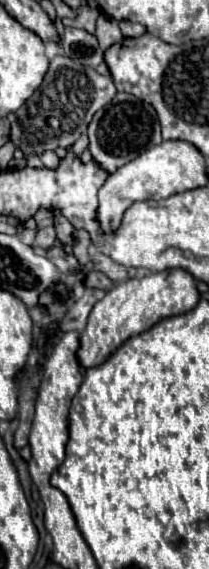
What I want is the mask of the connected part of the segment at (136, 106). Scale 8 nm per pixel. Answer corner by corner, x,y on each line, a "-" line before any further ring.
119,92
113,100
119,102
111,102
105,108
97,110
97,114
89,124
89,150
93,154
93,160
99,162
107,172
115,172
117,168
131,162
135,156
143,152
143,128
145,128
145,150
163,142
159,120
151,104
141,102
133,94
125,92

